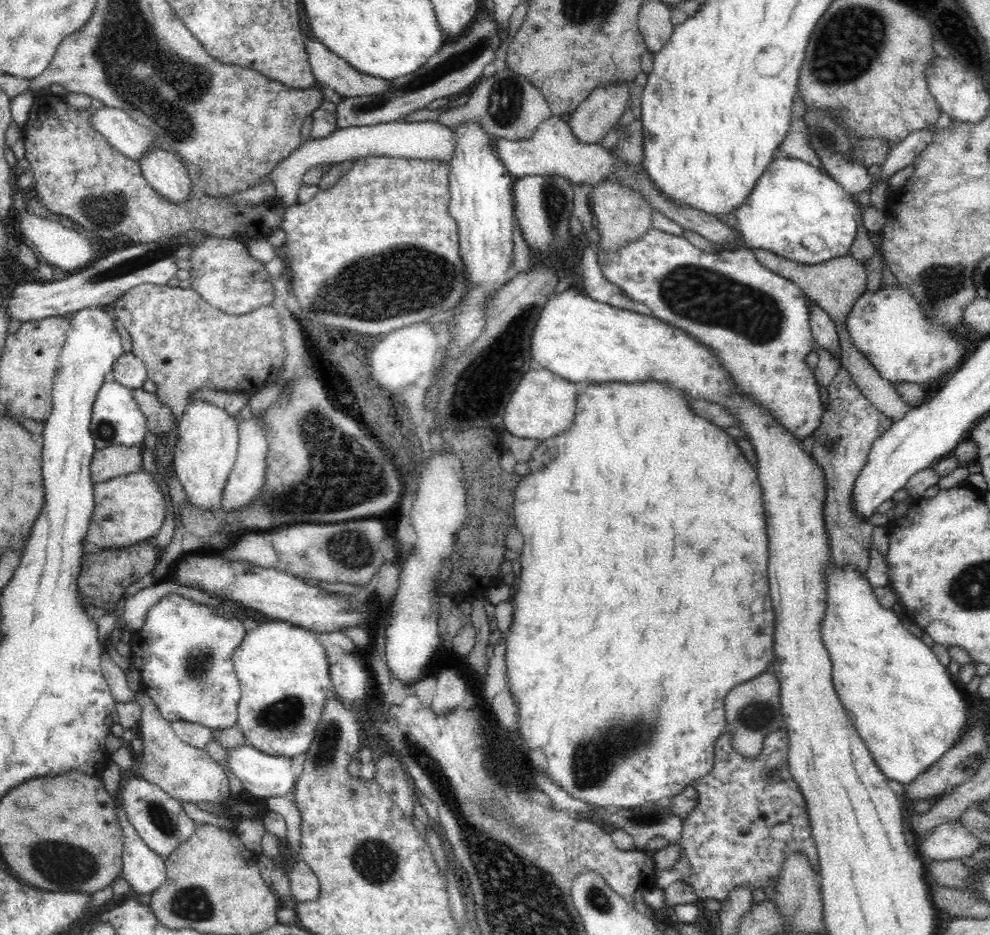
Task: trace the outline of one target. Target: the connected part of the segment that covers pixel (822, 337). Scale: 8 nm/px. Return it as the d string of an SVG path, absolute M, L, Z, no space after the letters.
M814 303L811 305L811 330L817 347L826 348L829 353L841 359L837 326L829 318L829 314Z

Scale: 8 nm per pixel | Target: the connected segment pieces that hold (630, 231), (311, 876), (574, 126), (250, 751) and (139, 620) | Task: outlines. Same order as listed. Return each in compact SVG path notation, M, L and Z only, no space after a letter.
M604 180L593 188L589 197L591 212L598 220L599 241L596 248L613 249L616 245L623 245L634 237L639 237L652 226L651 206L644 197L628 188L628 185L616 184L616 181Z
M302 861L288 868L292 903L309 903L319 897L320 883L316 875Z
M630 82L597 87L571 114L571 130L586 143L600 143L623 115L630 97Z
M248 743L225 749L229 768L252 797L284 797L293 791L296 778L288 757L266 754Z
M165 578L157 580L127 598L123 612L127 629L135 635L142 628L146 613L159 601L159 598L174 593L181 595L185 600L194 600L194 602L206 602L208 600L208 596L198 592L196 588L188 588L183 584L170 582Z

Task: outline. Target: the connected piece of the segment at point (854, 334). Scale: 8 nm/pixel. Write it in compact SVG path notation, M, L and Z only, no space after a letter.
M900 284L895 287L880 285L874 293L866 289L848 312L846 329L855 348L891 384L914 382L923 386L931 382L934 387L948 378L952 370L958 370L966 360L969 343L973 343L968 338L969 330L964 324L958 335L948 334L930 324L912 294Z

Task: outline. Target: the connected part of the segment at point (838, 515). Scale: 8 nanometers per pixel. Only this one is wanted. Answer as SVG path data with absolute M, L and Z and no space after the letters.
M840 368L834 382L828 386L828 410L821 417L822 424L818 423L816 430L818 440L812 448L812 462L823 474L825 496L821 512L824 513L824 526L828 531L830 548L836 561L855 559L866 573L870 564L869 550L874 525L853 516L849 508L849 494L857 475L864 468L873 442L884 430L888 430L891 419L859 390L847 368Z

